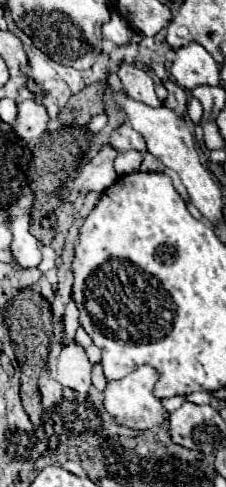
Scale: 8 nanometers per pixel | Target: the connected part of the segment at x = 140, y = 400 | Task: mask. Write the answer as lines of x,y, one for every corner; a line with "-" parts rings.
139,366
125,378
121,378
117,382
109,382
103,396
105,396
105,408
113,416
113,420
123,426
129,426
133,430
149,430
153,426
159,426
167,418
167,412
163,410
161,400
157,400
153,396
153,386
155,386
157,378
159,376
155,374
155,370
151,366

